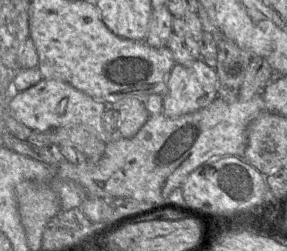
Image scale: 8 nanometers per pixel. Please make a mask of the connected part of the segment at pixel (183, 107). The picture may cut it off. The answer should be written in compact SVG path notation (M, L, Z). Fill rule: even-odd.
M202 59L184 65L175 64L167 78L166 93L163 98L162 113L167 117L178 117L198 111L211 104L217 97L217 75L214 68L206 65Z

